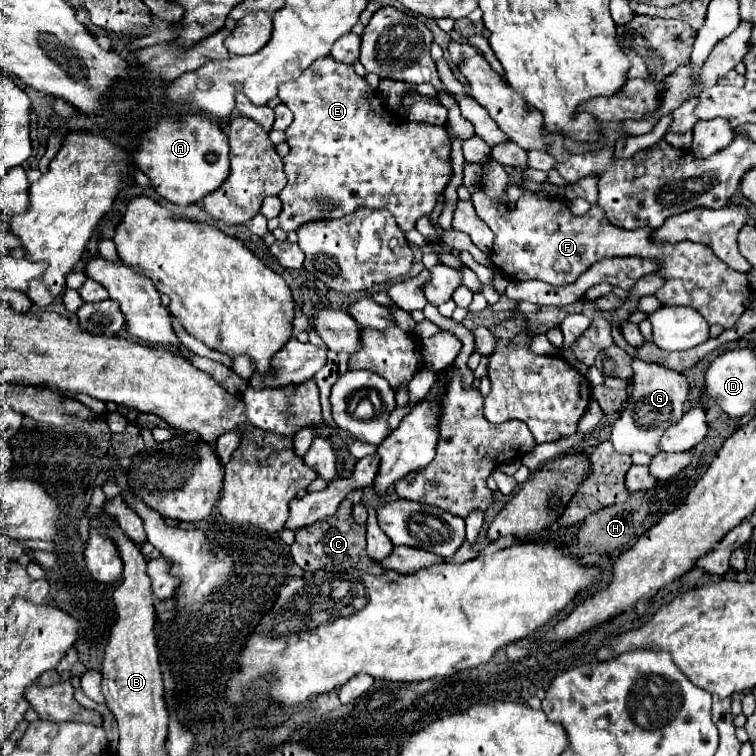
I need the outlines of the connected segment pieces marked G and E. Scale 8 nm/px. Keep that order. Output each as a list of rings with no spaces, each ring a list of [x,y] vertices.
[[[629,353],[629,355],[633,357],[633,369],[635,369],[633,387],[621,417],[613,423],[611,443],[617,453],[631,455],[635,451],[643,451],[649,455],[657,455],[661,453],[659,441],[663,433],[667,431],[667,427],[671,427],[671,423],[675,423],[685,413],[689,381],[683,373],[665,369],[657,363],[645,363],[637,359],[635,353]]]
[[[331,57],[317,59],[299,79],[281,85],[279,99],[295,117],[285,131],[291,151],[283,157],[287,185],[279,193],[279,199],[283,197],[283,209],[279,213],[279,227],[283,231],[295,231],[303,223],[321,217],[343,217],[355,207],[387,209],[403,231],[415,229],[419,217],[431,217],[437,197],[443,195],[453,175],[451,139],[443,125],[407,123],[393,115],[377,103],[375,89],[365,89],[365,83],[349,65],[341,65]]]

